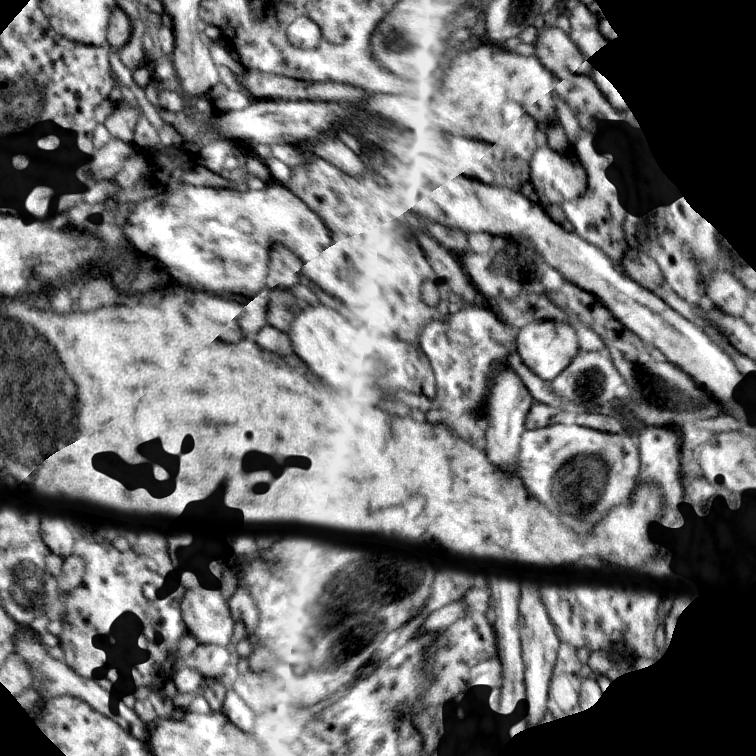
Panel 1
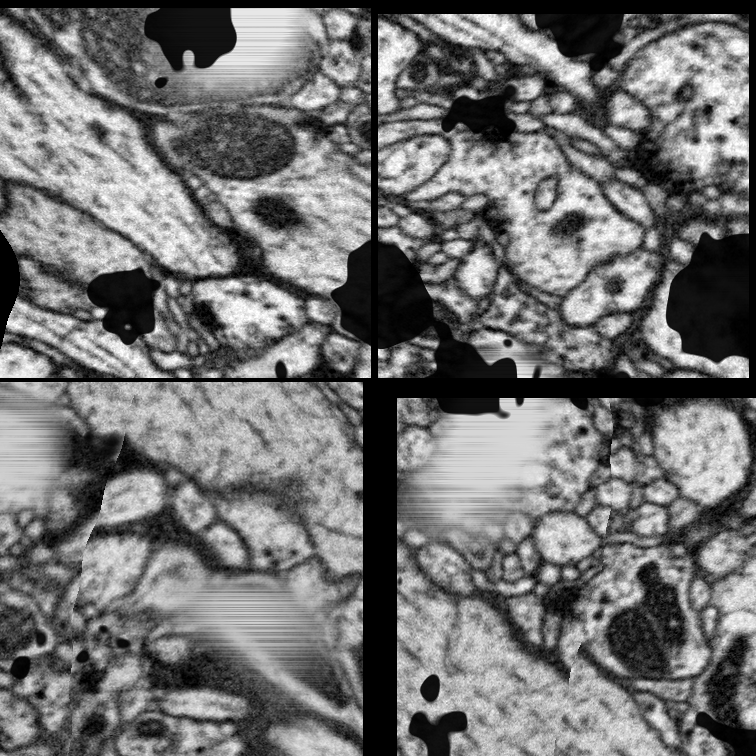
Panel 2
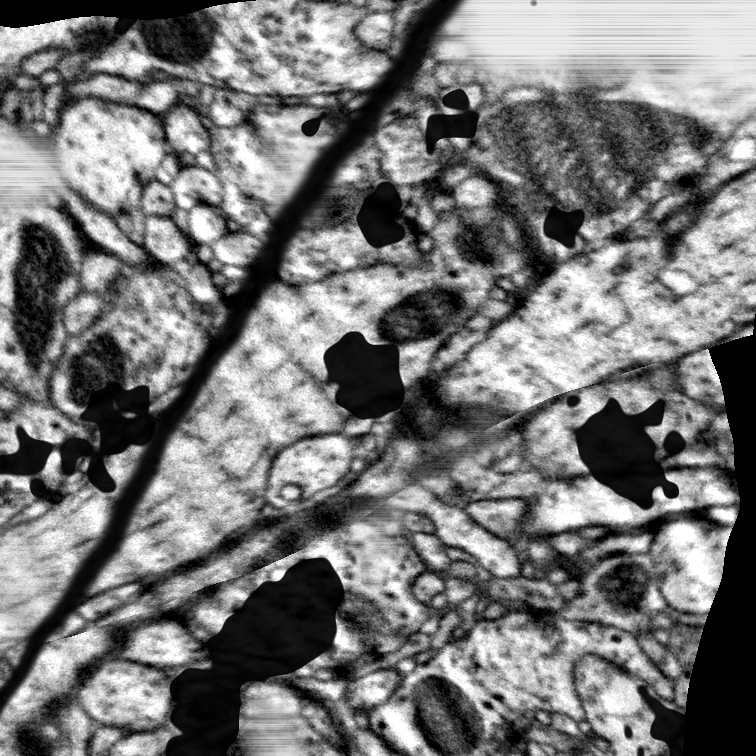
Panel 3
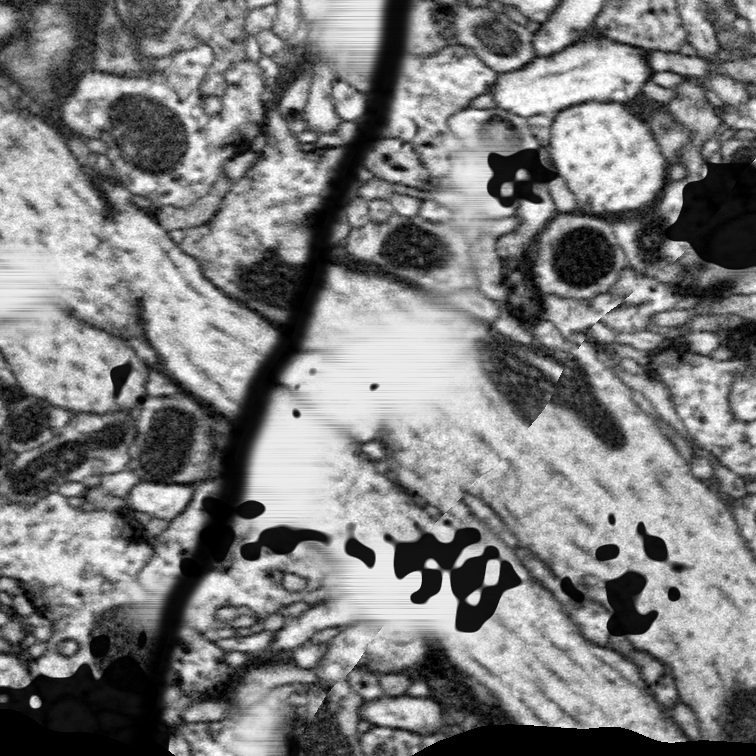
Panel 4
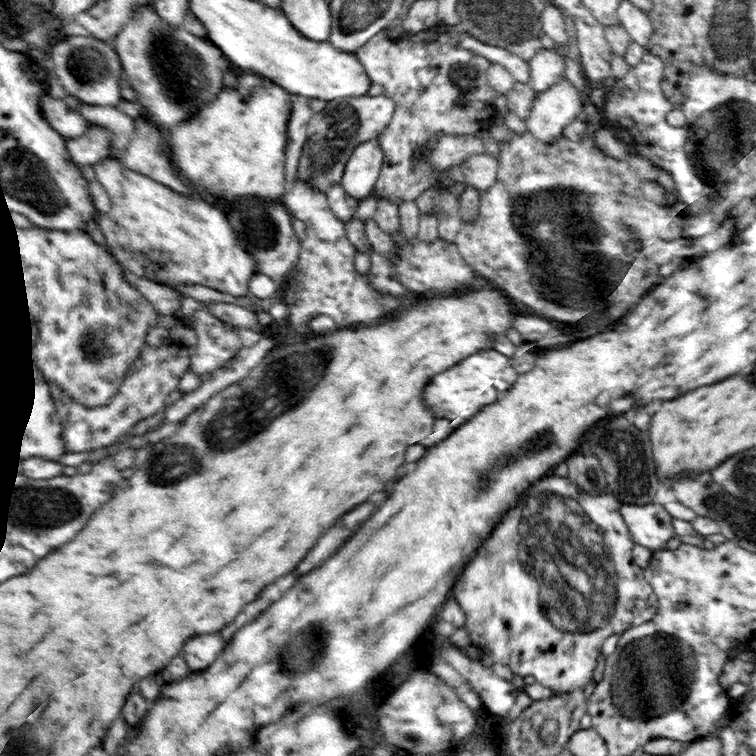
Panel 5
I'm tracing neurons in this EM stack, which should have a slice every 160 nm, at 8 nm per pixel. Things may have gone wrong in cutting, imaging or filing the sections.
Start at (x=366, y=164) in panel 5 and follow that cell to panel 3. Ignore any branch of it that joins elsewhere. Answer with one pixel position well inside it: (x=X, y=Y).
(x=206, y=222)

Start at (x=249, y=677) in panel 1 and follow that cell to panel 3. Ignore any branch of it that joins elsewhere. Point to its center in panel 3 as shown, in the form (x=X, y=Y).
(x=165, y=241)

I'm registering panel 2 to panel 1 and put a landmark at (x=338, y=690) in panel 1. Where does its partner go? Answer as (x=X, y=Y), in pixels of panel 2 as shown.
(x=699, y=567)

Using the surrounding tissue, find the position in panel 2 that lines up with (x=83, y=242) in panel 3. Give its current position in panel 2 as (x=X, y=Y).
(x=708, y=560)

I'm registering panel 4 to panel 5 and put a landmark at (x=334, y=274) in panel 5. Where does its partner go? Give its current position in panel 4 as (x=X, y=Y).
(x=496, y=290)

